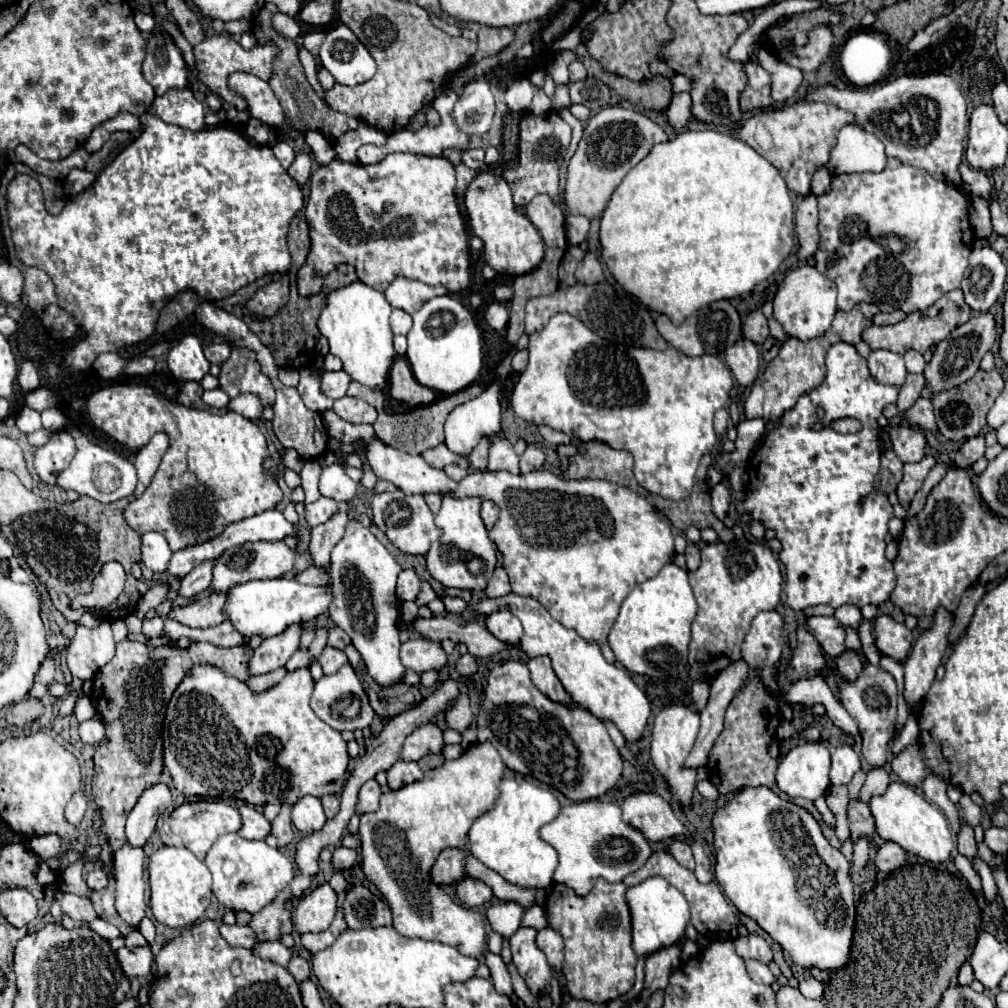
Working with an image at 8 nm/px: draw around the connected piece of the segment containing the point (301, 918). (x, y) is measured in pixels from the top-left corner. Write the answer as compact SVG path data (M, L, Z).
M322 883L304 899L298 901L296 907L298 933L326 931L334 915L336 915L336 891L328 883Z

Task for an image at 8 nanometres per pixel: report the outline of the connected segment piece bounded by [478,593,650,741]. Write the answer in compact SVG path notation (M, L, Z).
M508 593L498 599L484 599L478 603L478 611L484 615L490 615L494 611L508 609L514 617L520 619L524 627L524 637L520 641L522 651L528 657L540 657L548 655L552 661L552 669L562 681L564 689L570 693L572 701L584 709L588 709L592 715L600 719L610 719L616 723L616 727L622 731L622 735L630 741L636 741L642 737L646 719L650 715L650 701L646 695L634 685L626 669L616 667L608 663L596 641L582 639L574 629L566 629L558 621L550 617L550 613L540 605L534 597L522 597L516 593Z

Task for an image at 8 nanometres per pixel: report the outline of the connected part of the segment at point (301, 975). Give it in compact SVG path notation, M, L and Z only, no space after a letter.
M292 955L290 959L290 965L288 965L288 971L294 975L294 979L300 983L300 981L306 981L310 977L310 967L308 967L308 961L300 955Z

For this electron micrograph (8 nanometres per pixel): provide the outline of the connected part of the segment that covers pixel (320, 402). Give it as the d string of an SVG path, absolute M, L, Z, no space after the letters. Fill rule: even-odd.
M308 369L300 371L300 383L296 389L298 389L304 405L308 405L308 409L312 409L316 413L322 413L322 411L332 407L332 399L328 399L320 391L320 379L312 377L312 373Z

